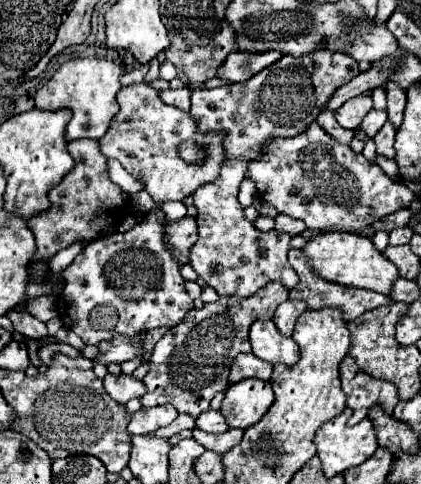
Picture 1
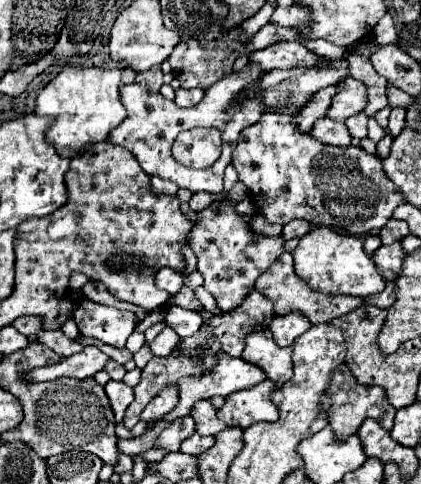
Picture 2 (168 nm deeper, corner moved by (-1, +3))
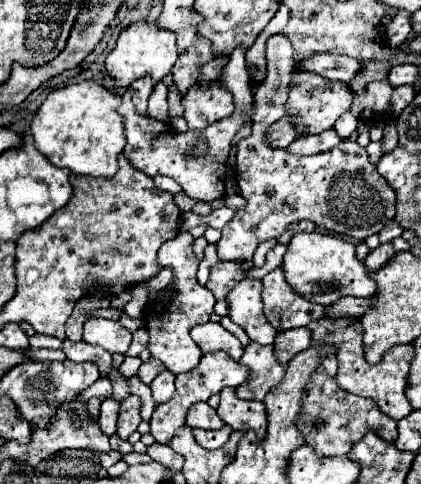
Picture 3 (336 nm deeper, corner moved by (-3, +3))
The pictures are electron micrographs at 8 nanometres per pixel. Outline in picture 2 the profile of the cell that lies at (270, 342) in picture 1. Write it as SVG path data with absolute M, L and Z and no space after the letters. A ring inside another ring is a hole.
M265 328L265 330L261 330L261 332L253 332L253 334L247 336L245 350L243 350L241 358L243 358L245 362L251 362L251 364L259 366L259 368L267 374L267 380L271 380L275 386L281 386L281 384L285 384L285 382L291 378L291 374L293 374L291 350L293 350L291 346L289 346L289 348L279 348L279 346L275 344L271 332Z

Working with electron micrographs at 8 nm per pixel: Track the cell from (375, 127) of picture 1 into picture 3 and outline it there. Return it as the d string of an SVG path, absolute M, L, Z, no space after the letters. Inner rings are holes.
M345 112L337 122L335 122L335 130L339 132L339 136L345 140L345 138L349 138L355 130L357 130L357 122L359 122L359 118L357 116L351 116L351 112Z

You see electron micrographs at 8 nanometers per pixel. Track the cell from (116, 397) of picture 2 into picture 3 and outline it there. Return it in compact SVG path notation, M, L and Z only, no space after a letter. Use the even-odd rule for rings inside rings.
M105 398L103 404L101 404L101 414L99 414L99 424L101 424L101 430L111 436L115 434L117 430L117 418L119 418L119 408L121 408L121 402L115 400L115 398Z

